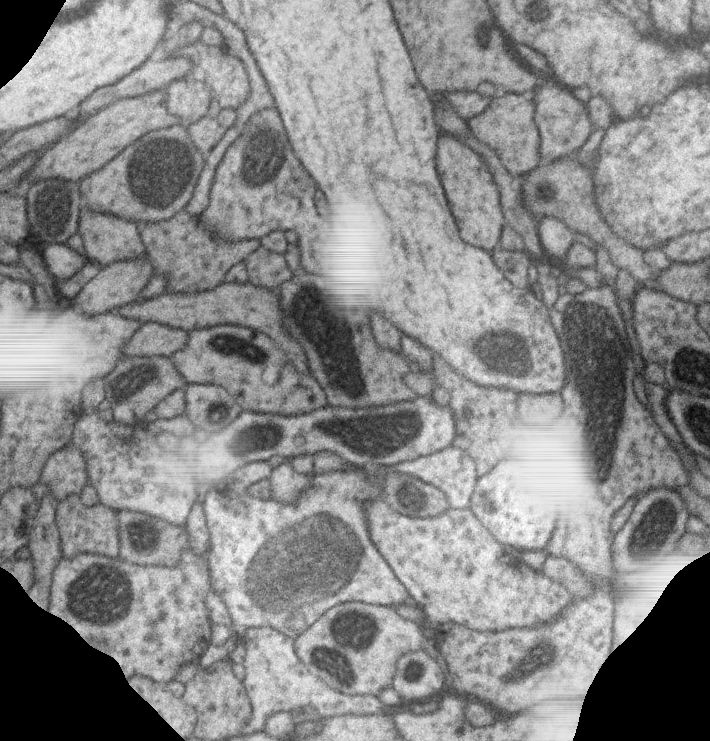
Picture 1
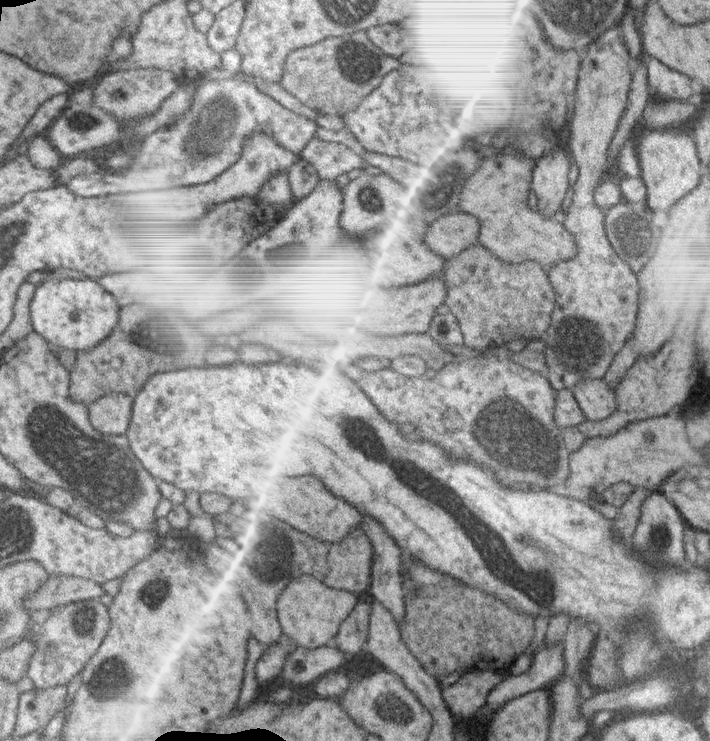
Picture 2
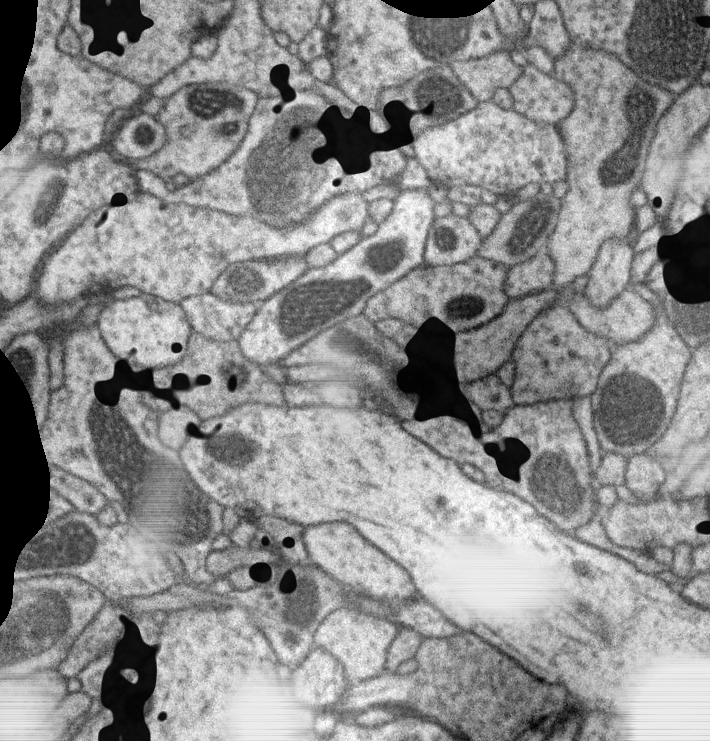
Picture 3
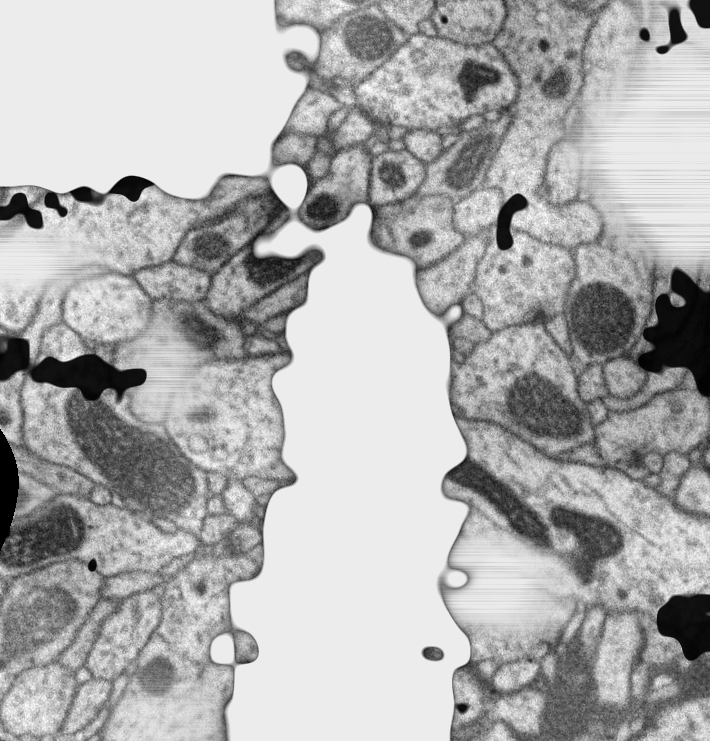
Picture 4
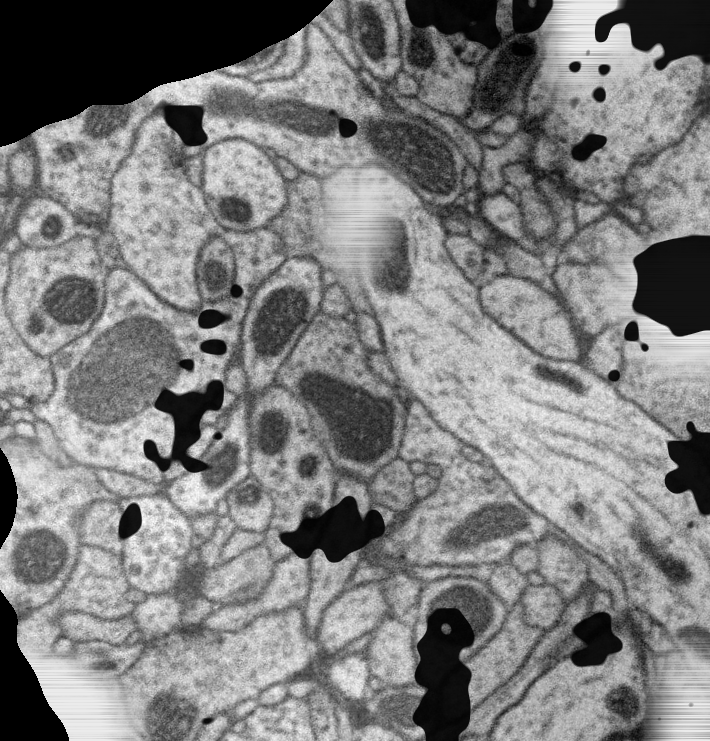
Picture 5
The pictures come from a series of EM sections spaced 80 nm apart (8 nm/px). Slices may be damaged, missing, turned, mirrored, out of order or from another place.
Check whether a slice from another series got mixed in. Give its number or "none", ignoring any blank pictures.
none

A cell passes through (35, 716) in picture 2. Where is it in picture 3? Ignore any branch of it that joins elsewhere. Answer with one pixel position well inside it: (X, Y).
(75, 705)

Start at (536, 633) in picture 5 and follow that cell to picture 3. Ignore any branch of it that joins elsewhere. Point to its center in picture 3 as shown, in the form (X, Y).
(709, 371)

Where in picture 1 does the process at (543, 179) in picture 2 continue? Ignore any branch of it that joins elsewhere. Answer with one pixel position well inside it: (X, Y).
(121, 283)

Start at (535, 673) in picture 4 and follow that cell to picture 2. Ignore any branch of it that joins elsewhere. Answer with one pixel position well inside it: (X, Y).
(469, 695)

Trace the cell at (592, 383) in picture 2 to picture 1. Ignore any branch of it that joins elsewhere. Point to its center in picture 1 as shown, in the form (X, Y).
(189, 99)

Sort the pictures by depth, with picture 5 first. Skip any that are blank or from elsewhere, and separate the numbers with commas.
5, 1, 3, 4, 2

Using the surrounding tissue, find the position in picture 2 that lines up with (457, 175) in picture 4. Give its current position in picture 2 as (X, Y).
(440, 192)

